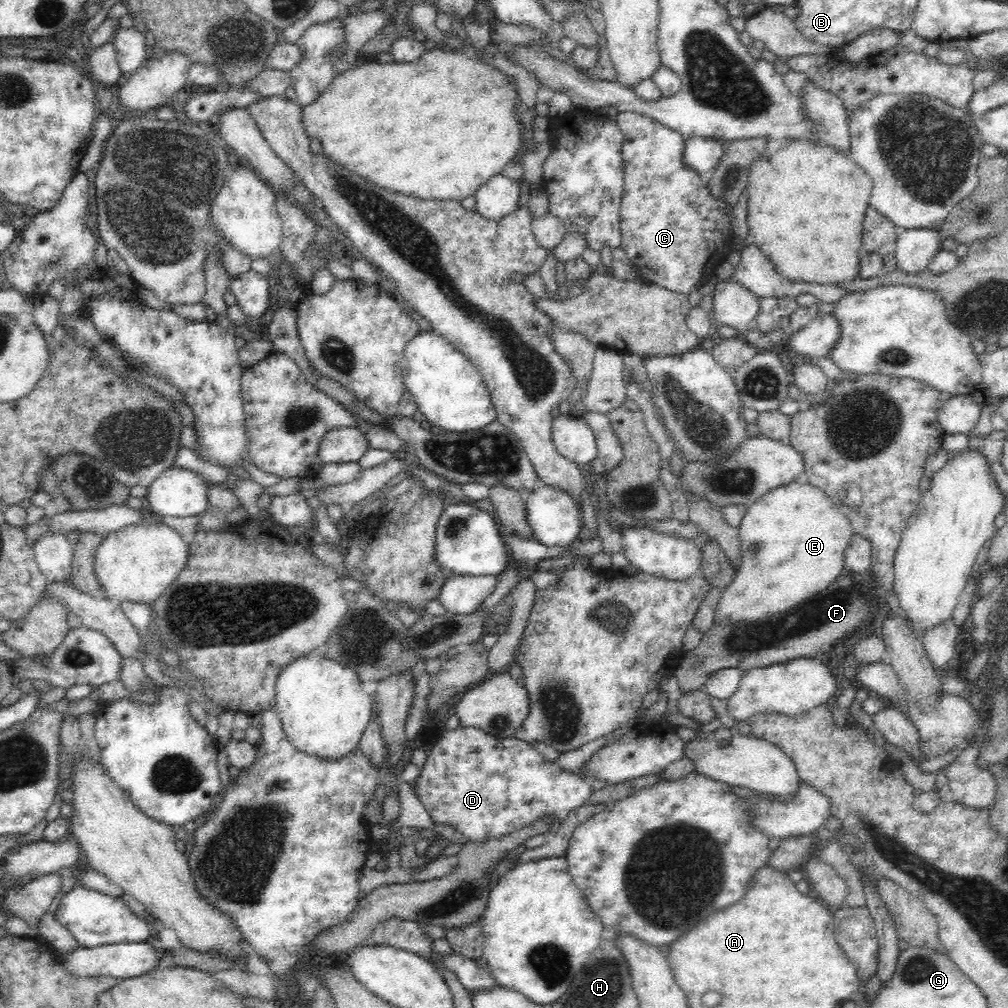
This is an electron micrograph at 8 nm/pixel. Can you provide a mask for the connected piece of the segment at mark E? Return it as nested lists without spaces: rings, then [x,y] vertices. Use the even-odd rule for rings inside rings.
[[[799,479],[794,482],[788,482],[788,484],[782,484],[769,490],[766,494],[762,494],[754,504],[751,504],[746,508],[746,514],[742,516],[739,526],[739,540],[740,540],[740,554],[741,565],[735,574],[734,580],[723,590],[721,590],[721,596],[717,602],[716,608],[713,611],[713,622],[727,627],[728,625],[735,625],[739,622],[754,622],[760,619],[767,619],[769,616],[790,610],[793,606],[801,603],[810,595],[824,590],[832,581],[836,580],[838,576],[843,572],[843,556],[845,549],[849,546],[851,539],[855,536],[855,532],[849,523],[848,517],[836,510],[836,505],[826,496],[826,493],[820,488],[812,486],[812,484],[806,482],[806,480]]]

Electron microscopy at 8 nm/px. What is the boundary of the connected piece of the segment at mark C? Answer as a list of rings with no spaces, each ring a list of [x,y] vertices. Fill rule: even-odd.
[[[618,112],[615,121],[624,135],[624,192],[619,208],[621,247],[638,268],[640,279],[678,292],[686,299],[693,290],[710,279],[714,266],[726,259],[728,250],[733,250],[735,241],[730,213],[726,211],[726,203],[722,203],[722,199],[710,195],[708,185],[700,181],[700,175],[690,167],[684,167],[682,152],[685,137],[678,131],[634,112]]]

